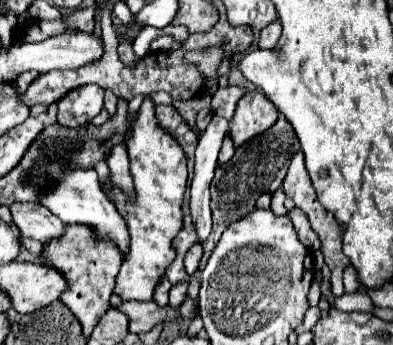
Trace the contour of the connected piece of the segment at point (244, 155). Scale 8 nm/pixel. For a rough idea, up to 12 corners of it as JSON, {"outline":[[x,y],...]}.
{"outline":[[285,116],[239,146],[211,182],[213,230],[221,234],[283,184],[299,138]]}

